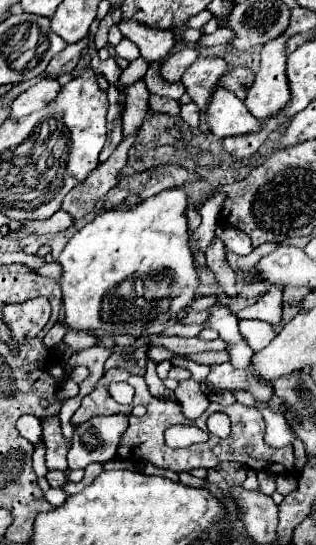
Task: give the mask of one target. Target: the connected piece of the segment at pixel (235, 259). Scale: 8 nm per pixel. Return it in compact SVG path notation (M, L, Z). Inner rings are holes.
M274 242L263 243L247 256L239 256L232 251L226 250L226 260L235 272L249 272L254 269L255 263L257 263L261 257L268 255L271 251L277 249L277 247L279 247L279 244Z

